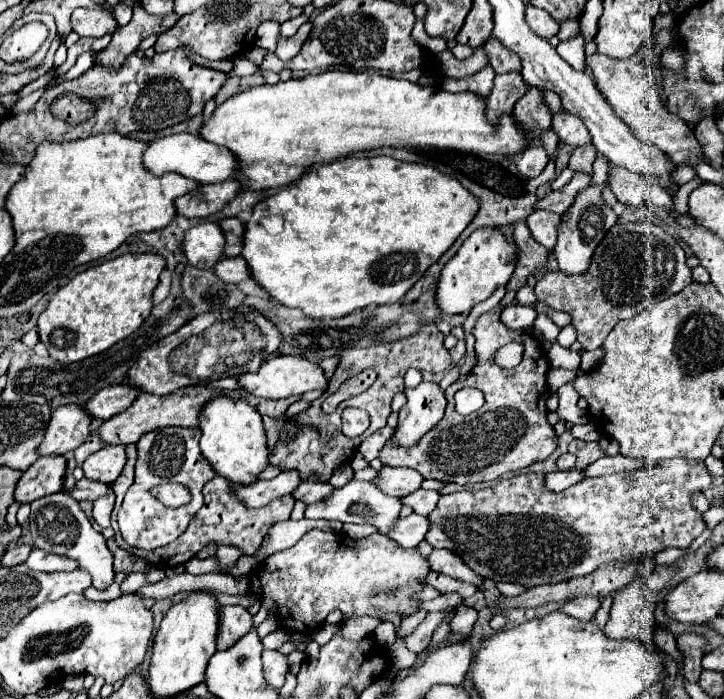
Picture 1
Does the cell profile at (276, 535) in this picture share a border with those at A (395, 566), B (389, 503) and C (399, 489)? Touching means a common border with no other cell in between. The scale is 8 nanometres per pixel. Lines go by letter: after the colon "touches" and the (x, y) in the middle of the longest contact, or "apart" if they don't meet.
A: touches (299, 539)
B: touches (323, 519)
C: apart

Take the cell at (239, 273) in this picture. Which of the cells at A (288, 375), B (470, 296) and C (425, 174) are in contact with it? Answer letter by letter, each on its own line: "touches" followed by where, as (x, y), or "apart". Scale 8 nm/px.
A: apart
B: apart
C: touches (246, 264)

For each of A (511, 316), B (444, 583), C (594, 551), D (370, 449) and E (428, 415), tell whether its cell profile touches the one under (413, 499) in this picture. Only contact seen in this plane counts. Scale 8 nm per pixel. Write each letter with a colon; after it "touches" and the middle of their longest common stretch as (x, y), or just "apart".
A: apart
B: apart
C: touches (434, 507)
D: apart
E: apart

